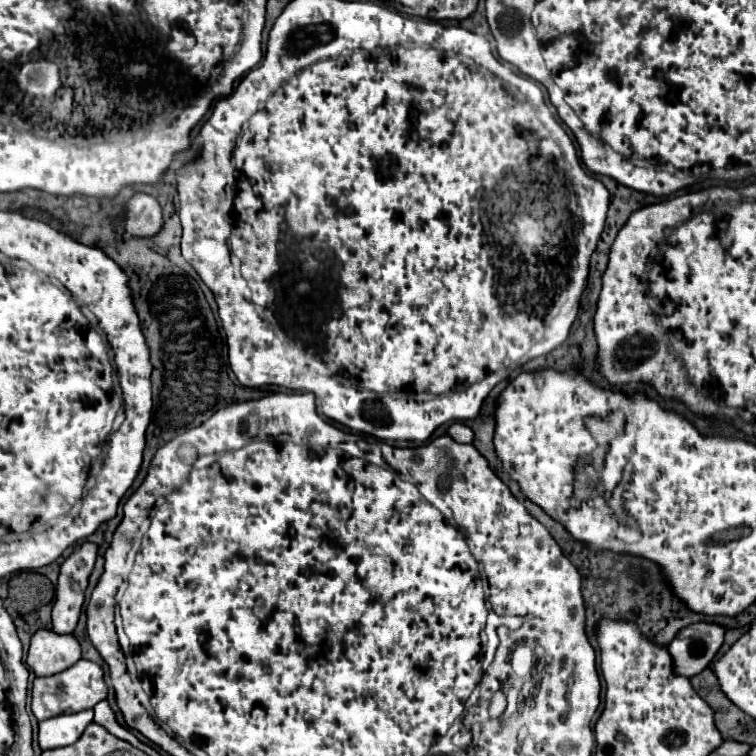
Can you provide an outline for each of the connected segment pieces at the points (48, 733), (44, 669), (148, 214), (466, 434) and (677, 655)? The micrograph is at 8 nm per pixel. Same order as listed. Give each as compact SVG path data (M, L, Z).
M76 712L74 716L54 716L38 724L38 742L42 750L74 744L86 726L92 722L94 712Z
M42 628L32 636L26 664L36 676L52 676L70 668L80 658L80 642L74 634L56 634L54 630Z
M136 194L128 202L124 226L132 236L154 236L162 226L162 210L158 200L148 194Z
M454 422L450 428L448 428L448 436L452 436L454 440L458 442L474 442L474 432L470 426L462 424L462 422Z
M698 622L682 628L668 646L674 656L676 672L688 678L702 672L720 650L724 632L726 630L714 622Z

